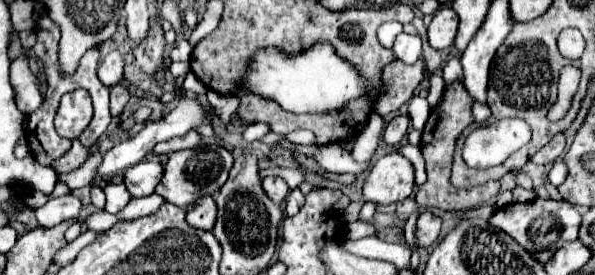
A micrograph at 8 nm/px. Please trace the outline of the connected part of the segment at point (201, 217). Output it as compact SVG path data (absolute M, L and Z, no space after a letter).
M207 195L207 197L199 199L199 203L195 203L191 209L187 209L187 223L195 229L211 231L215 225L215 215L217 215L217 205Z

